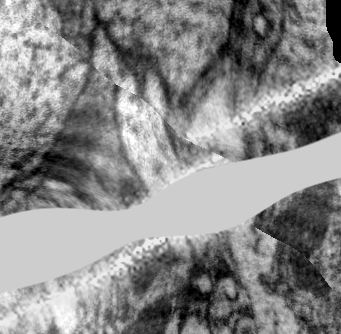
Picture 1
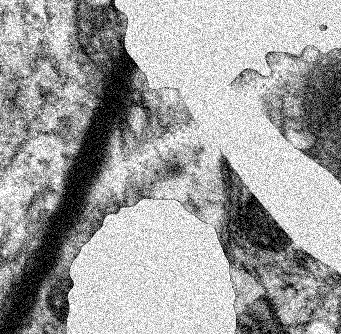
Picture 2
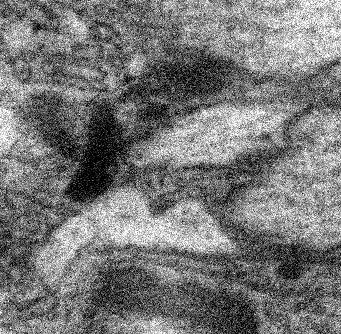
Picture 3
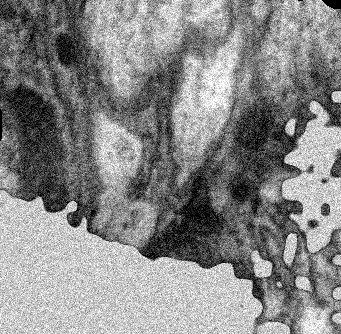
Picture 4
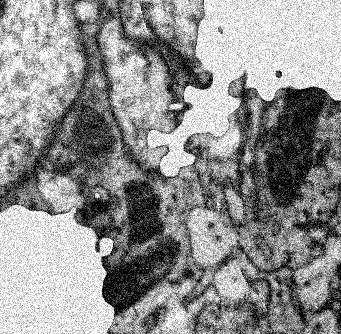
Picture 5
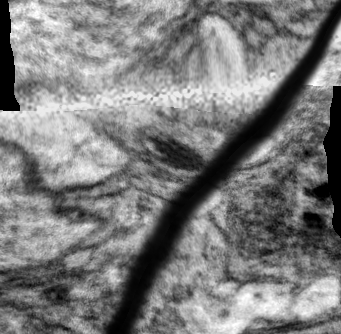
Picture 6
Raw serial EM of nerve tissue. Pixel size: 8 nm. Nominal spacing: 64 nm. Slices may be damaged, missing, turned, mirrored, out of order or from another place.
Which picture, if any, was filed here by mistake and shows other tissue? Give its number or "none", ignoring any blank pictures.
none

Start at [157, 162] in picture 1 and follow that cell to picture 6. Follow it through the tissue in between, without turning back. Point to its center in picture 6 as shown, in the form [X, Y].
[66, 156]

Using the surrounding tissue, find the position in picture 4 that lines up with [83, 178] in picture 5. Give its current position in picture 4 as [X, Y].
[259, 166]

